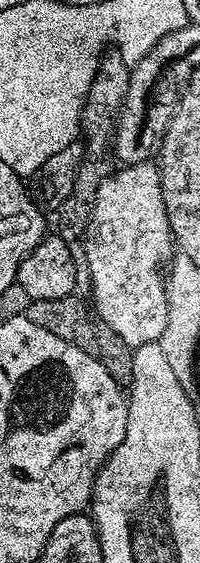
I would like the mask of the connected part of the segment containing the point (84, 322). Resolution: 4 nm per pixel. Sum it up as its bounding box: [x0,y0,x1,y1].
[26,294,134,389]

